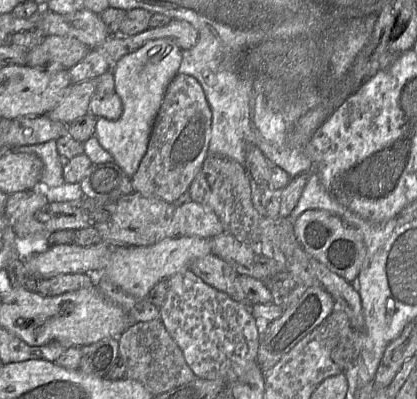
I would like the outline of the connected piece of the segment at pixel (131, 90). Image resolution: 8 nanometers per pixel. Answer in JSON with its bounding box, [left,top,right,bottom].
[94,38,182,178]

